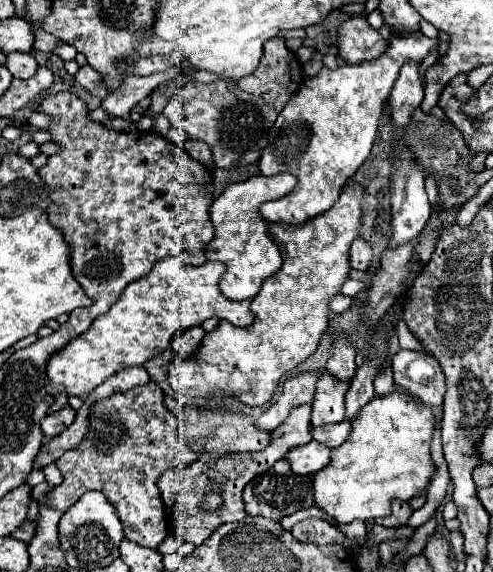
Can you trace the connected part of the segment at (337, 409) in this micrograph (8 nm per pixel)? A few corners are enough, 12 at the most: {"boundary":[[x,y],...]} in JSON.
{"boundary":[[329,372],[317,380],[311,424],[345,418],[349,380]]}

